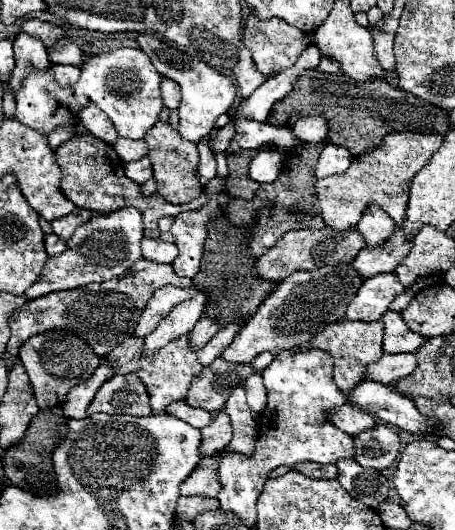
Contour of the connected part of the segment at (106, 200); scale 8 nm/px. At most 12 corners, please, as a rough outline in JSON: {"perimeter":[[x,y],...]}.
{"perimeter":[[91,133],[55,151],[59,189],[77,207],[111,213],[137,207],[145,237],[163,215],[197,211],[141,195],[115,149]]}

